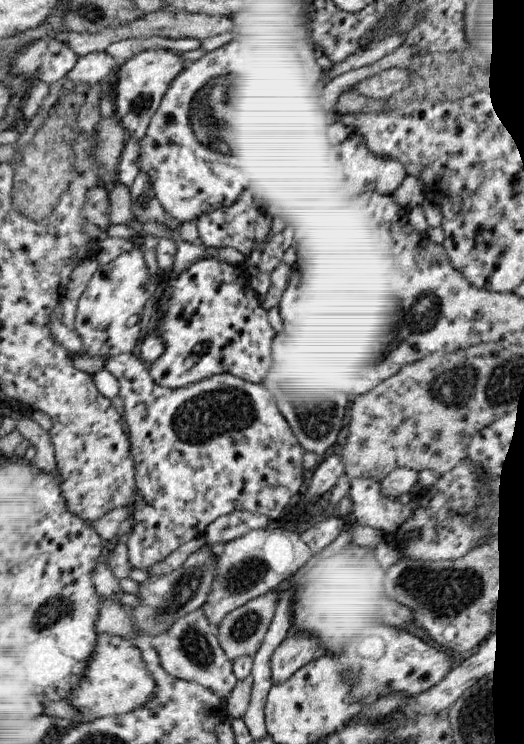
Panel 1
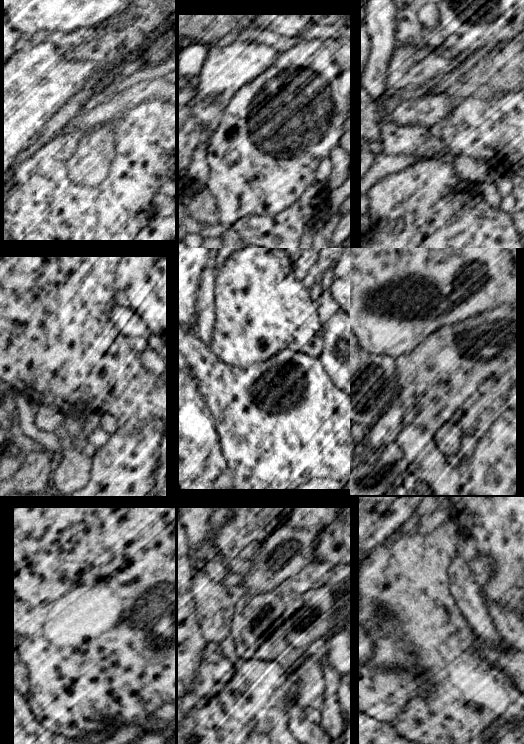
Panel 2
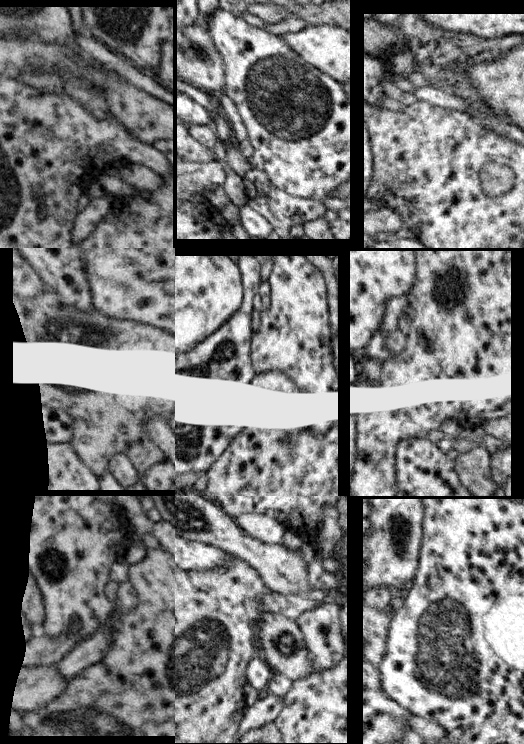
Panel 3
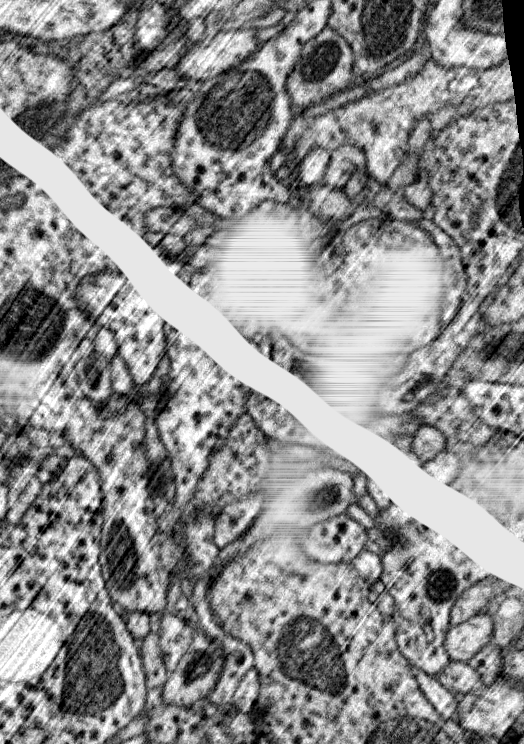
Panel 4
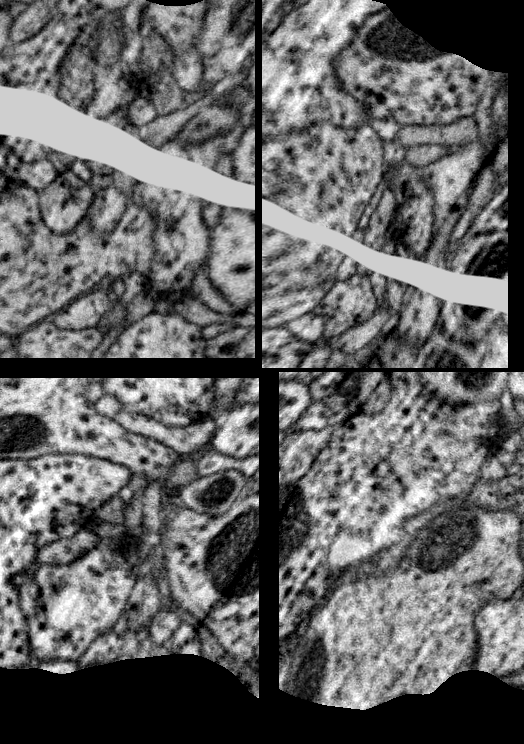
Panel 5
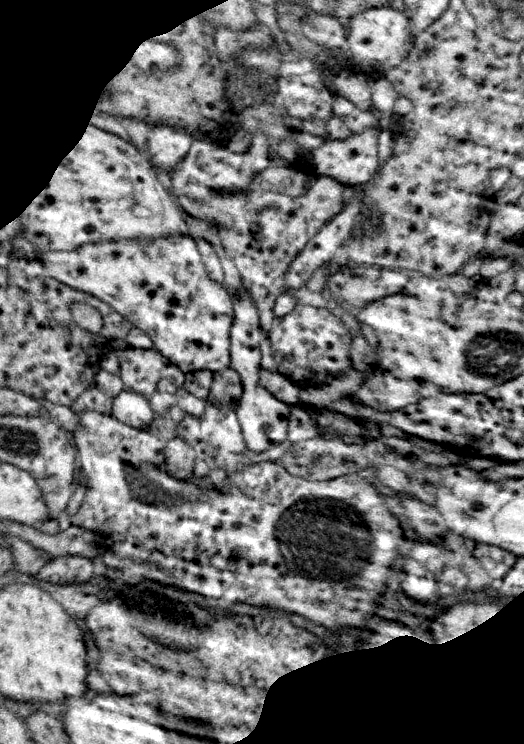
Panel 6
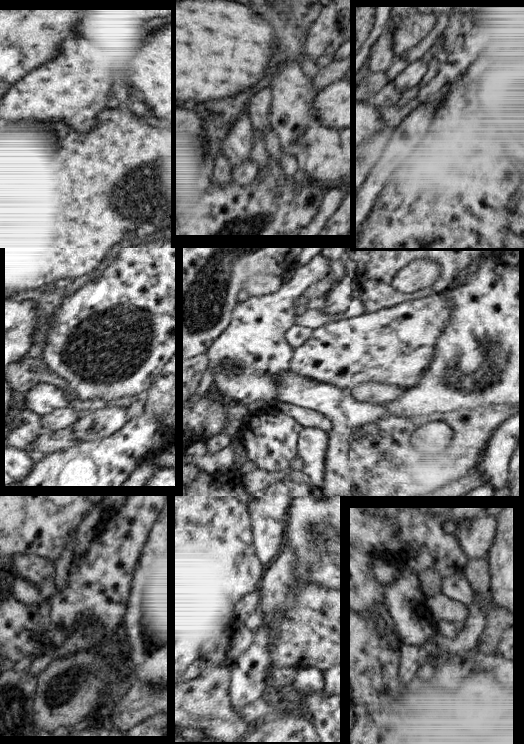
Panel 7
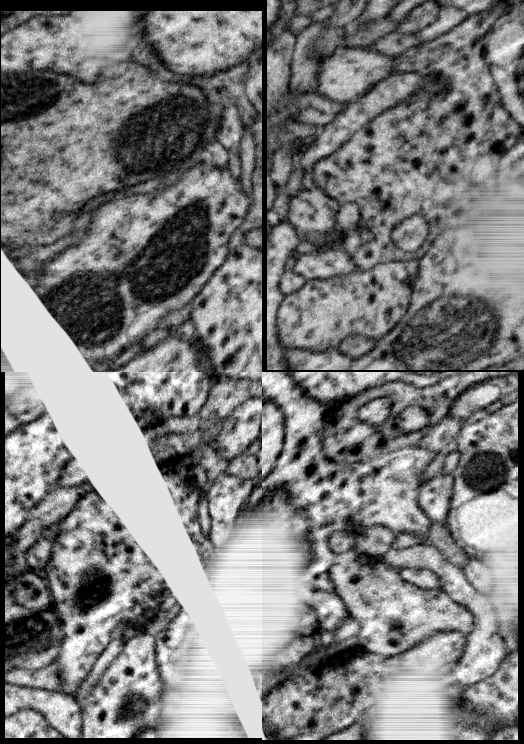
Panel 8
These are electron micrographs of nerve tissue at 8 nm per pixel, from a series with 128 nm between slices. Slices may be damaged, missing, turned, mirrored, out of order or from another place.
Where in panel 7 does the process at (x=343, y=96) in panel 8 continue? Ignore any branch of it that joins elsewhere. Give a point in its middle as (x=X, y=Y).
(x=342, y=105)

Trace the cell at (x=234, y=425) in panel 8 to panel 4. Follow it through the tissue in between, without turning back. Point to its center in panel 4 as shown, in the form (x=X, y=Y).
(x=196, y=406)

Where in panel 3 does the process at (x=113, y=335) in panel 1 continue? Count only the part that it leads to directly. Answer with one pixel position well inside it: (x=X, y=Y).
(x=369, y=267)

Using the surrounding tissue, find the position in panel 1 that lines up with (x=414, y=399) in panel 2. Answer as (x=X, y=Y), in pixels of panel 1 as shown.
(x=368, y=437)

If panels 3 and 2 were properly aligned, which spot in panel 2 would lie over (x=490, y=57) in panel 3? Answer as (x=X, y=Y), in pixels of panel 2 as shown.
(x=97, y=49)

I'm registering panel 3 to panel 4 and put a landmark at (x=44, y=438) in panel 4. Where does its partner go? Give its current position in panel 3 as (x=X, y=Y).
(x=440, y=425)

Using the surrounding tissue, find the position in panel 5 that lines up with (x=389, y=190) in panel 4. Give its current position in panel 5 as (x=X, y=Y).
(x=400, y=173)

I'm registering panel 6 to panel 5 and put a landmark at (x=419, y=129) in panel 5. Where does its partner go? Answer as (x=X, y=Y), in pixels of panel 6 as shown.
(x=9, y=269)

